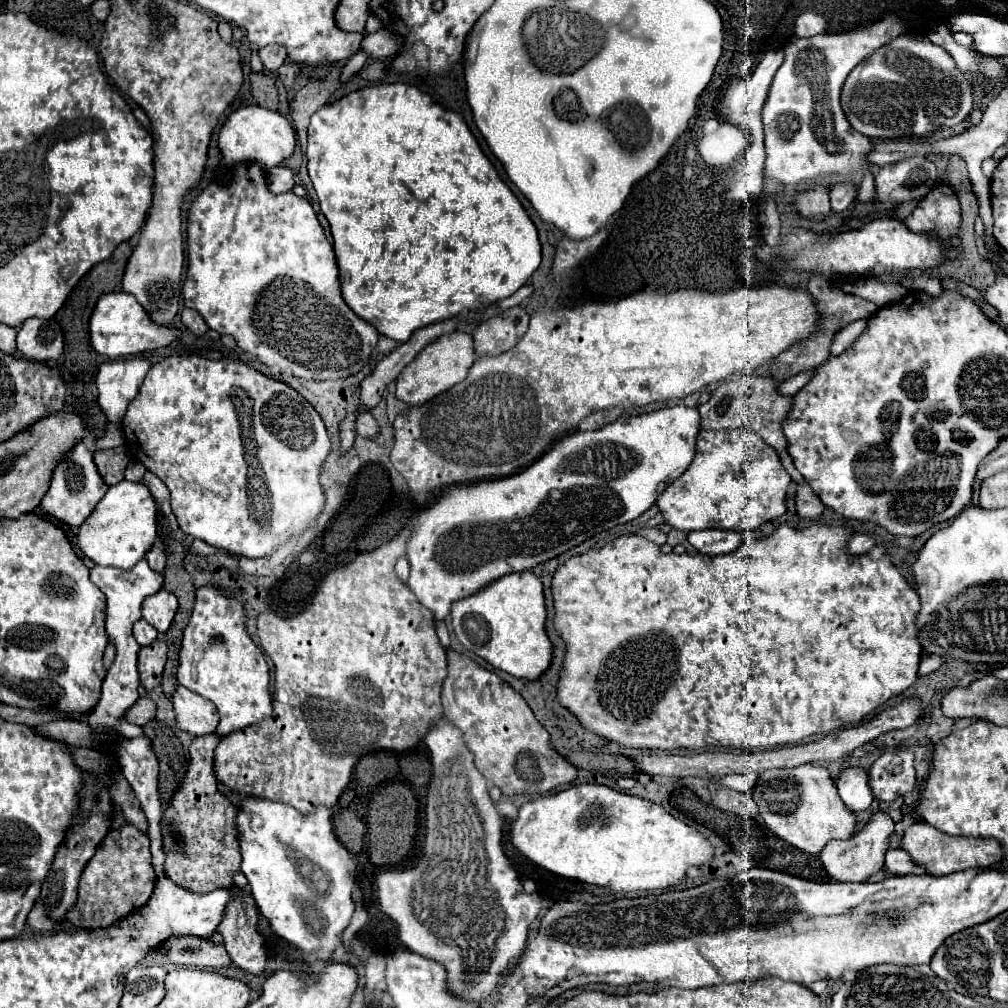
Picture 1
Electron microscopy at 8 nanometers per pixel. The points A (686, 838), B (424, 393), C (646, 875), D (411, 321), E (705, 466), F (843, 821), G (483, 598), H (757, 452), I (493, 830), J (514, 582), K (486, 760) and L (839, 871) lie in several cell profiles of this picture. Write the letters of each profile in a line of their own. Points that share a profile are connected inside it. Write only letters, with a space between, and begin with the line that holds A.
A C
B
D
E H
F
G J
I
K
L

